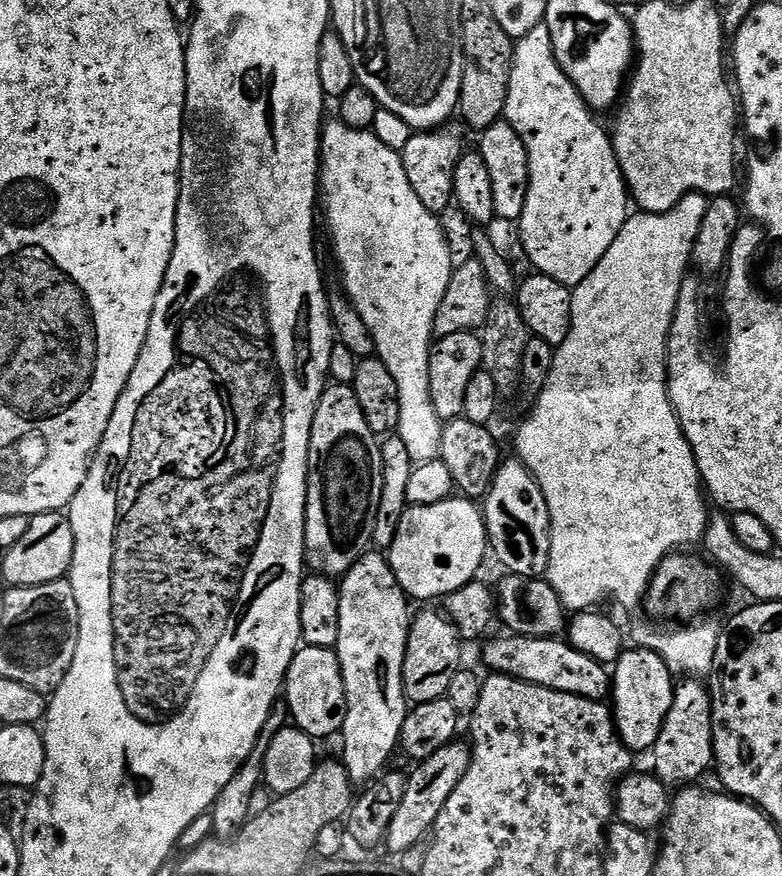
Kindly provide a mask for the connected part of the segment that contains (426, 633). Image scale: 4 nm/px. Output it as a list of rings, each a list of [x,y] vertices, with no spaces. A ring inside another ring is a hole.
[[[439,612],[415,613],[406,642],[404,662],[404,693],[413,705],[443,700],[454,674],[461,671],[462,641],[448,617]]]

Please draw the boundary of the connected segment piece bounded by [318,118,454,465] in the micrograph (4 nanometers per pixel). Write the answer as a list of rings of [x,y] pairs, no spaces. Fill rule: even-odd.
[[[339,118],[330,120],[323,125],[320,137],[318,204],[322,209],[322,220],[323,223],[324,220],[328,223],[328,232],[332,235],[332,252],[336,255],[336,264],[340,267],[341,278],[344,279],[342,291],[347,296],[349,303],[362,316],[362,322],[366,322],[366,326],[374,338],[375,355],[386,366],[386,370],[390,370],[390,374],[394,374],[394,383],[398,386],[398,426],[395,435],[402,438],[402,443],[406,446],[406,451],[409,452],[413,465],[425,464],[439,457],[442,444],[441,434],[444,429],[444,424],[438,418],[438,414],[434,414],[434,402],[430,402],[430,358],[428,354],[431,352],[434,343],[432,334],[434,318],[438,314],[438,306],[442,302],[442,298],[446,298],[446,286],[450,286],[450,278],[454,267],[452,248],[448,245],[447,238],[444,237],[444,228],[440,225],[441,217],[435,212],[426,210],[426,206],[422,206],[422,202],[418,202],[418,194],[414,194],[414,189],[410,186],[410,178],[406,178],[406,170],[402,166],[402,158],[399,152],[390,150],[390,146],[378,142],[378,138],[371,130],[354,130],[343,124]]]

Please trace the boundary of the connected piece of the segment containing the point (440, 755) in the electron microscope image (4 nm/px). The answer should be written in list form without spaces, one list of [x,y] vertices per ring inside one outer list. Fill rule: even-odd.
[[[453,742],[442,746],[435,754],[430,754],[430,758],[419,761],[416,768],[408,776],[406,794],[402,794],[402,806],[398,806],[398,814],[394,814],[394,820],[390,822],[390,828],[386,835],[386,848],[395,854],[404,853],[414,846],[426,831],[435,829],[438,814],[442,814],[442,806],[446,806],[446,798],[454,794],[454,786],[462,782],[462,778],[470,762],[472,754],[467,743]]]

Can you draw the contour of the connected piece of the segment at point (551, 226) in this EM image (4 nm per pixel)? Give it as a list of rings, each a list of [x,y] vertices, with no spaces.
[[[547,24],[534,26],[530,34],[515,41],[503,119],[522,138],[528,155],[528,193],[518,221],[520,240],[529,262],[539,275],[569,286],[583,282],[594,266],[598,266],[630,215],[628,188],[609,133],[605,125],[603,128],[592,116],[595,116],[593,111],[554,58]]]

